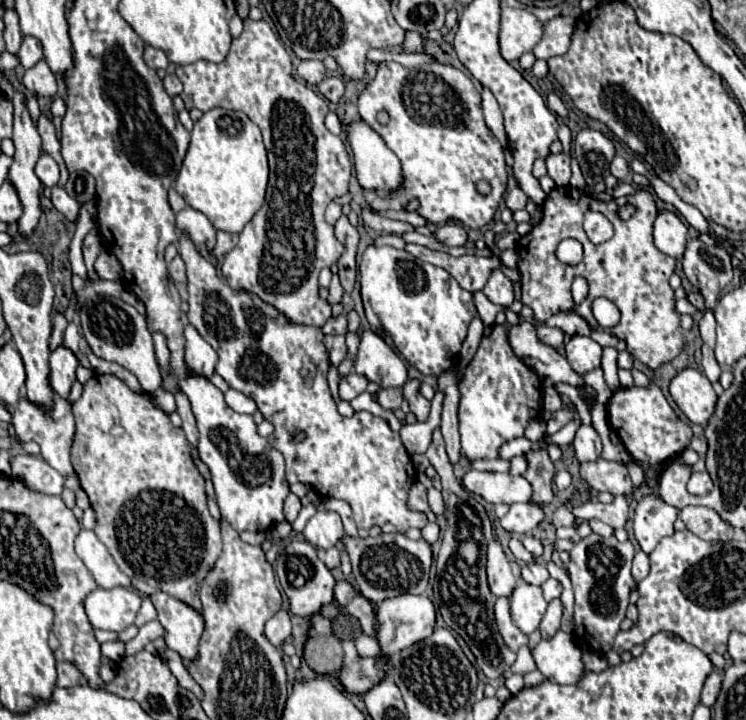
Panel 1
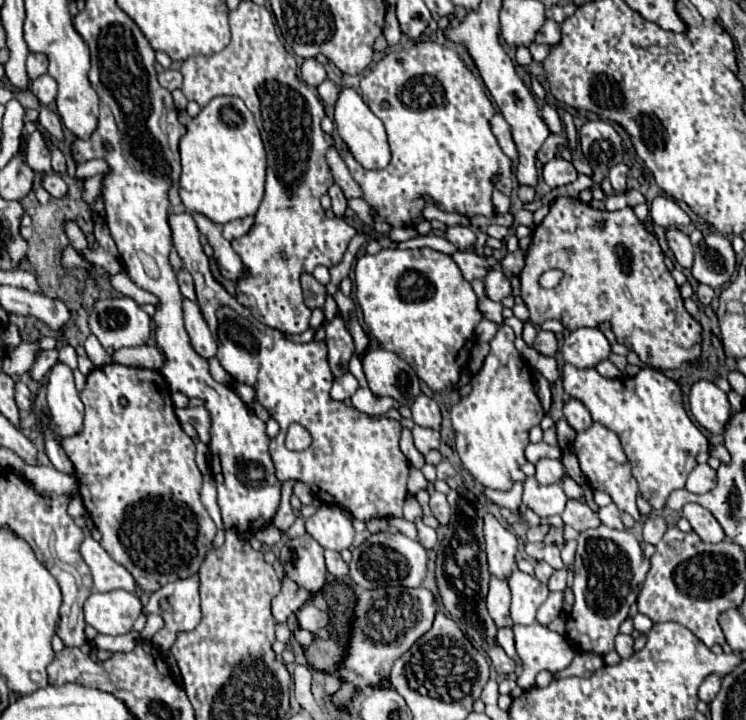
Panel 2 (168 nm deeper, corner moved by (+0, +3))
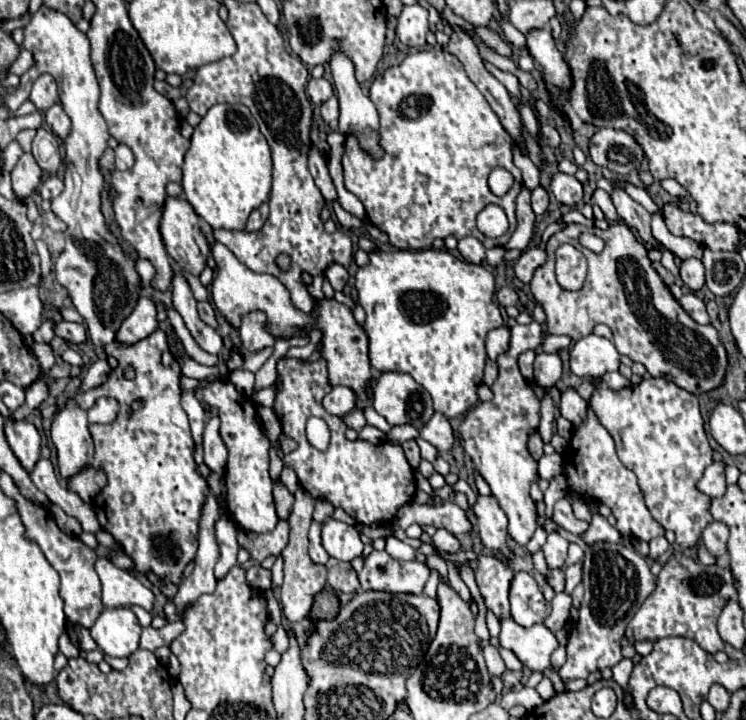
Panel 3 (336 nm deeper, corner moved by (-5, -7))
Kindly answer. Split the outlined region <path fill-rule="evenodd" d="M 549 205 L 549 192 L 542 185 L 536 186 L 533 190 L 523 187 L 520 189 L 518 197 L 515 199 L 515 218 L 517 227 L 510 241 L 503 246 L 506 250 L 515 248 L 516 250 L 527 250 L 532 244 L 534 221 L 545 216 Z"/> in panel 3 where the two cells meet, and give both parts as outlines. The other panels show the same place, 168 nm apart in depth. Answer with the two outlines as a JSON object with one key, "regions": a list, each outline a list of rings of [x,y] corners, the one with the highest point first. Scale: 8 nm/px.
{"regions":[[[[542,185],[536,186],[532,190],[531,208],[535,214],[536,219],[541,219],[545,216],[549,205],[549,192],[543,188]]],[[[523,187],[515,199],[517,227],[512,233],[510,241],[503,246],[506,250],[515,248],[516,250],[524,251],[532,244],[533,234],[537,232],[537,228],[534,229],[534,221],[537,222],[537,219],[531,208],[531,195],[532,190]]]]}

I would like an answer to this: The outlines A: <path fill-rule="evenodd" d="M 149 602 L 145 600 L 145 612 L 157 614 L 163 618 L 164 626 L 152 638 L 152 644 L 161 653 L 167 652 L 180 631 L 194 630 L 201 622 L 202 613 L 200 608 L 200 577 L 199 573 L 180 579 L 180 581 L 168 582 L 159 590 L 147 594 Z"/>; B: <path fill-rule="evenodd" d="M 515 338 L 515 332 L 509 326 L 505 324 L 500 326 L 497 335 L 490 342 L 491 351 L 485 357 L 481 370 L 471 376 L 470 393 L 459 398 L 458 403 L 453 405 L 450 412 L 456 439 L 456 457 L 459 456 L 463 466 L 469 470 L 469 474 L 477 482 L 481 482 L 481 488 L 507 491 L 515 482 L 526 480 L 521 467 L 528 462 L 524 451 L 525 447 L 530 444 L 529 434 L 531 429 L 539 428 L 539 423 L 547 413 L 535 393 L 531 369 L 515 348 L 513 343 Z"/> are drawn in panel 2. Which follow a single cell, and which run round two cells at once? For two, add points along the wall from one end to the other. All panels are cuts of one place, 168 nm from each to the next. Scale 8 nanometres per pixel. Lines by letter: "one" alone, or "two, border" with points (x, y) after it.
A: one
B: one

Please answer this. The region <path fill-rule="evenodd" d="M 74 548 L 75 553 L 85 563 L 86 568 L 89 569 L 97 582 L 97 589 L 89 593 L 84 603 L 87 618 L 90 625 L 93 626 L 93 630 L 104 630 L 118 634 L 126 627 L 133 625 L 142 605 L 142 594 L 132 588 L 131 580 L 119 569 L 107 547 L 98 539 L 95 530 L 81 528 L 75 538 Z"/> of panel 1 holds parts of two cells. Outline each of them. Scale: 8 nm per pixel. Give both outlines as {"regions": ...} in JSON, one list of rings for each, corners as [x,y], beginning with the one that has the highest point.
{"regions":[[[[81,528],[75,538],[74,548],[75,553],[92,573],[98,587],[132,588],[131,580],[119,569],[107,547],[98,539],[95,530]]],[[[98,587],[85,598],[85,611],[93,630],[116,632],[134,624],[142,594],[130,587]]]]}

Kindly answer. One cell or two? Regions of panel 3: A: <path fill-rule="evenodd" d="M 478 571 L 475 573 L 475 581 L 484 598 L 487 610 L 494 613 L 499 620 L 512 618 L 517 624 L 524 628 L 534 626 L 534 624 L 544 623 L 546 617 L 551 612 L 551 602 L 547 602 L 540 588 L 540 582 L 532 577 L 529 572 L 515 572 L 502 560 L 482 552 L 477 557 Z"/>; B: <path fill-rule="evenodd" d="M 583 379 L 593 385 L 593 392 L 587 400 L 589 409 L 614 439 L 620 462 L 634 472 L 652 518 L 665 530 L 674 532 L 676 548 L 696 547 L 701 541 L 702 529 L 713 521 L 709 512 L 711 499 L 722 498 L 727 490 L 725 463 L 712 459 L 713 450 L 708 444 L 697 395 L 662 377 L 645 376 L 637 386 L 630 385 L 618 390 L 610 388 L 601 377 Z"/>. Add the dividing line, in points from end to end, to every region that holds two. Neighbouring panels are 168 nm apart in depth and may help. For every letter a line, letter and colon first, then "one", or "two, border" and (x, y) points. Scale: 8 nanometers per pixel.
A: two, border (514, 573), (508, 591), (508, 603), (512, 617)
B: two, border (713, 461), (703, 471), (695, 484), (695, 487), (710, 499)

